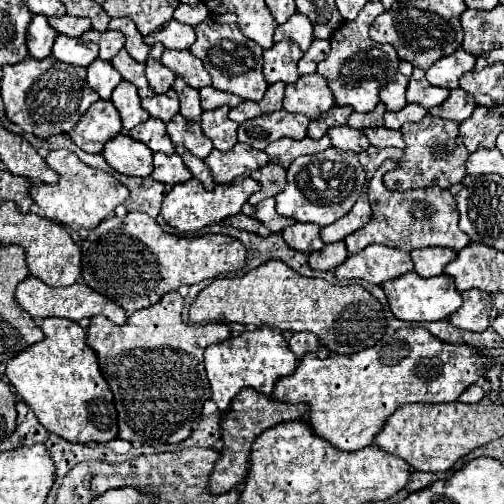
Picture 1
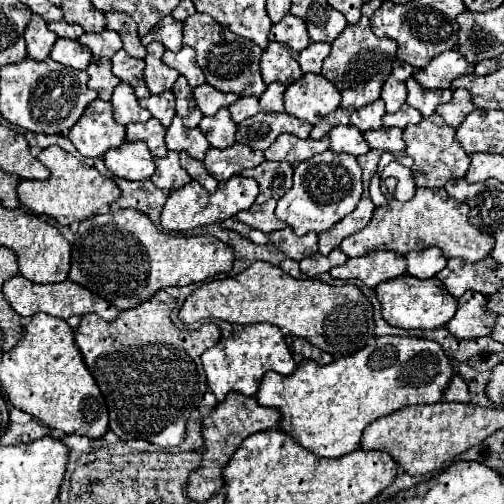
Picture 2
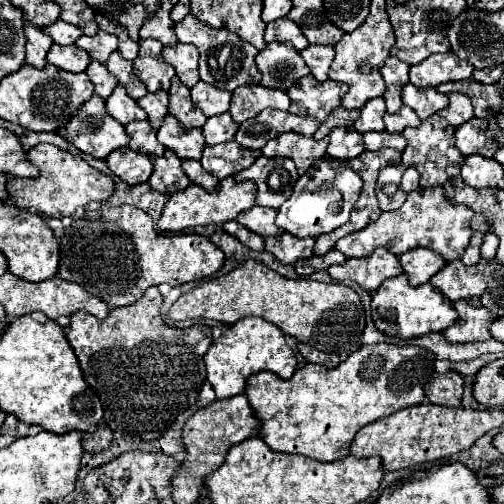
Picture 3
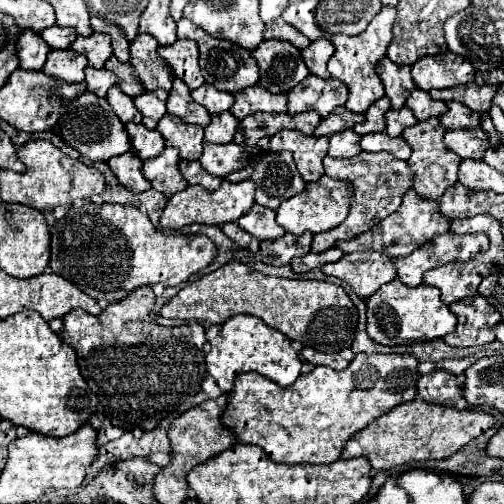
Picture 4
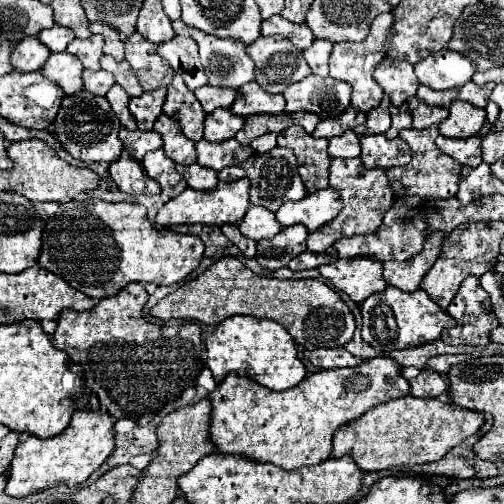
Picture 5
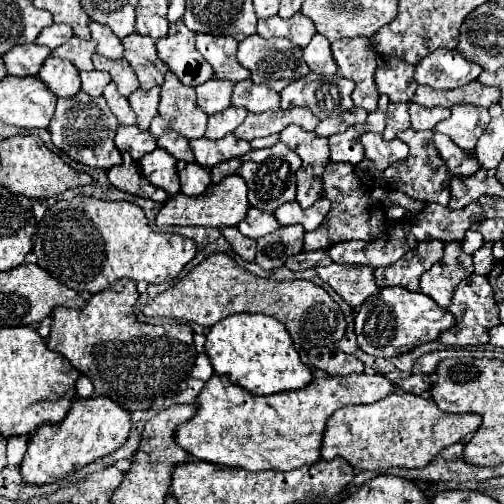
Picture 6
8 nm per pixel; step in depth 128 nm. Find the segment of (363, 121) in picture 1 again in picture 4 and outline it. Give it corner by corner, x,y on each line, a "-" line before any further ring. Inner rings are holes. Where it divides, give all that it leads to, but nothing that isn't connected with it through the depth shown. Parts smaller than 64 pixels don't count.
386,96
380,98
380,100
376,100
376,102
364,112
366,120
354,126
354,132
360,134
360,136
364,136
364,134
374,134
374,132
384,132
384,128
386,128
384,114
388,112
388,108
390,108
390,100
388,100

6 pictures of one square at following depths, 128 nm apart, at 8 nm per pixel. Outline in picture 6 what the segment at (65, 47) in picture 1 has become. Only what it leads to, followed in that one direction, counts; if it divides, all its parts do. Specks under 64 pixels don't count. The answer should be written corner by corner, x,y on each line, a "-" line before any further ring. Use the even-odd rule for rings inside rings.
48,56
38,72
38,78
60,98
72,98
80,90
78,70
68,60

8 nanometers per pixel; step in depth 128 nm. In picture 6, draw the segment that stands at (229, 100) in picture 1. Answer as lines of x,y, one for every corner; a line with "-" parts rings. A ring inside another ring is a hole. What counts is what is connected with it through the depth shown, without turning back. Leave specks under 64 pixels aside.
210,78
208,82
200,84
196,88
198,92
198,104
206,114
218,114
230,106
230,96
232,96
234,84
230,80
220,80
220,78

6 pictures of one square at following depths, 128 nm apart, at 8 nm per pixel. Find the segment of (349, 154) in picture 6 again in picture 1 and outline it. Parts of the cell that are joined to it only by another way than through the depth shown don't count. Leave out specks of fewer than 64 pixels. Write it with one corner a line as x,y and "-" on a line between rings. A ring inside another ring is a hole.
336,126
328,130
328,136
332,138
332,146
340,150
350,150
350,152
364,152
370,142
362,130
354,130
350,126

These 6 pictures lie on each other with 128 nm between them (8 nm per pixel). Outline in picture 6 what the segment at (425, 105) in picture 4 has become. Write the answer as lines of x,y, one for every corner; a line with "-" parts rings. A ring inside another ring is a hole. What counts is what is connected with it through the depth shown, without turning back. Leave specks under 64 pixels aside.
410,104
412,128
414,130
434,130
434,126
450,116
448,108
424,108
418,104

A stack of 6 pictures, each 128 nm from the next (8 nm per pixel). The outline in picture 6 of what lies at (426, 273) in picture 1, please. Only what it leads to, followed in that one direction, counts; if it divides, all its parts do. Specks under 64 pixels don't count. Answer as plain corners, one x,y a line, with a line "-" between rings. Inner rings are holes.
440,240
418,242
410,252
406,252
396,264
374,270
374,280
380,288
400,286
412,292
418,292
418,280
436,260
444,254
444,244

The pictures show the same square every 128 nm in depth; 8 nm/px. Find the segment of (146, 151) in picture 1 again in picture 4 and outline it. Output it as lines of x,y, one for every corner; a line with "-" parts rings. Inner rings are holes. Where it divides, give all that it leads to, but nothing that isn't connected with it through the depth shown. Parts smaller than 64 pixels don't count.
132,150
122,154
122,156
108,160
108,166
126,190
146,192
146,190
152,188
152,184
142,174
142,160

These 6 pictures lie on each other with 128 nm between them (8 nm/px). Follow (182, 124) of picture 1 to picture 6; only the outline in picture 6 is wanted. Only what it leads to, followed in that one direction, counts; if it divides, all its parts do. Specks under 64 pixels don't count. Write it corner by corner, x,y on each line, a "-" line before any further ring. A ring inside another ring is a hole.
156,116
150,124
150,132
156,138
158,148
164,148
166,152
170,152
176,160
184,160
184,162
194,162
194,154
190,150
190,144
184,136
180,136
178,132
174,132
172,128
168,128
168,124
164,124
164,120
160,116

